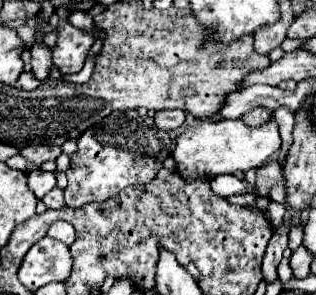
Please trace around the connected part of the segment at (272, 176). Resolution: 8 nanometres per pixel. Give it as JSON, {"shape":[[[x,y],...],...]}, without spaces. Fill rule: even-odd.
{"shape":[[[271,160],[267,162],[263,168],[257,170],[257,194],[261,198],[269,200],[269,192],[275,184],[279,184],[283,180],[283,172],[281,172],[281,162],[279,160]]]}

